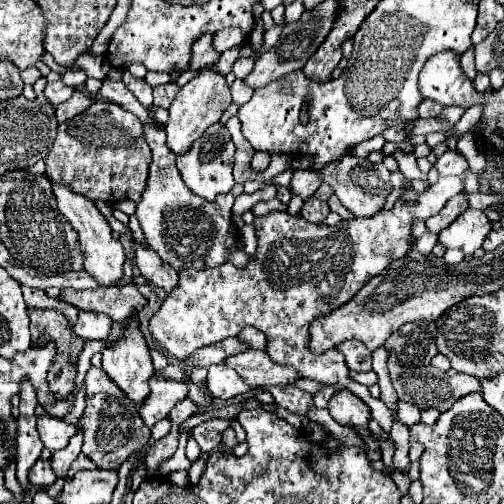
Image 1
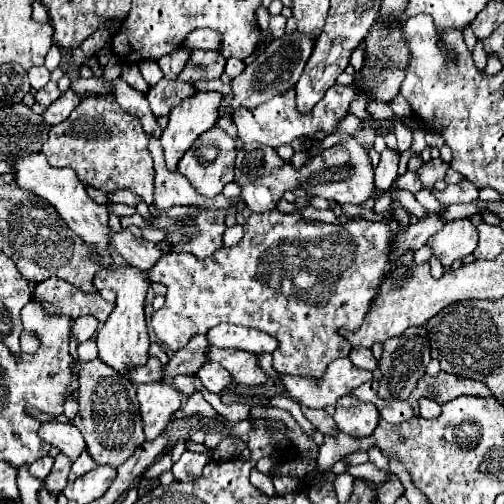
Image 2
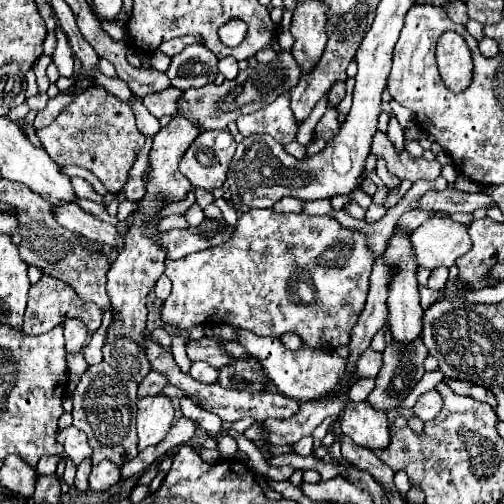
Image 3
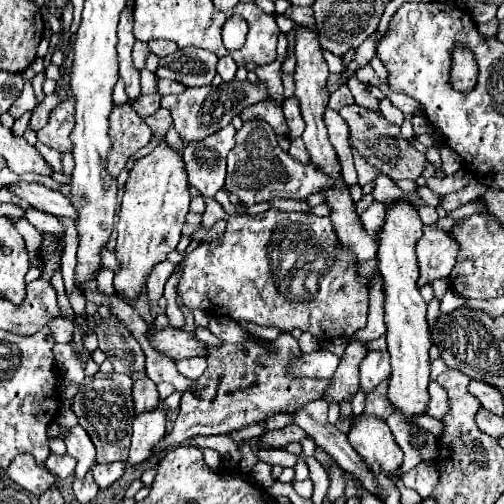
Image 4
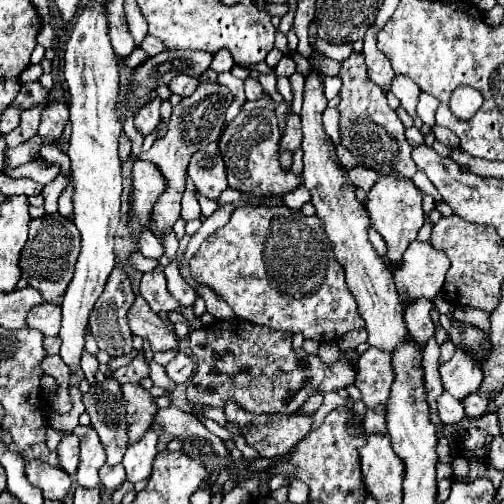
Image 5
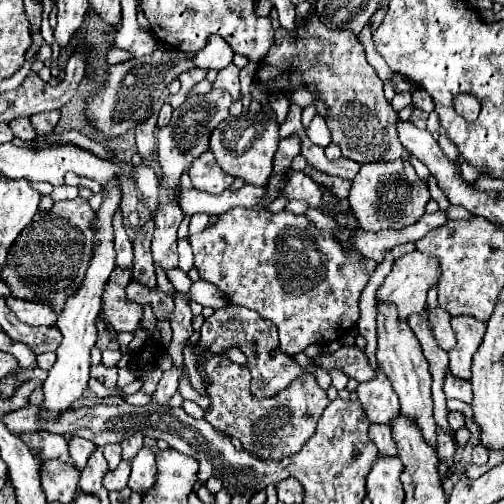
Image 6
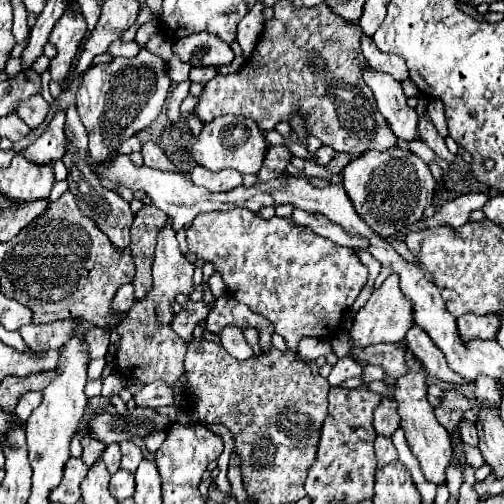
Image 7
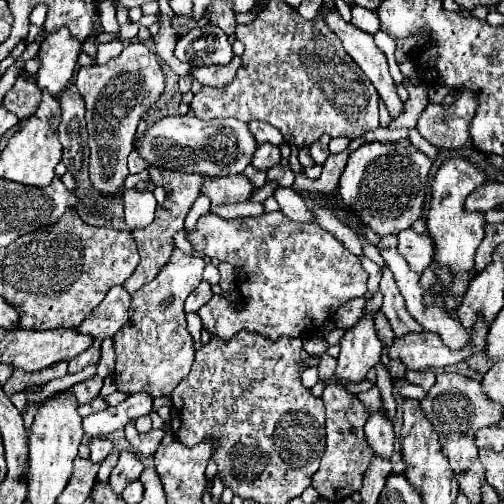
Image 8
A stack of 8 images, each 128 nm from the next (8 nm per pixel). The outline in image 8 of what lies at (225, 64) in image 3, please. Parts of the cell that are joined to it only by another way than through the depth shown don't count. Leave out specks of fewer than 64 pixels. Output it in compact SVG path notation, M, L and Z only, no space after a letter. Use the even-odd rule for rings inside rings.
M214 30L214 34L206 34L192 44L176 44L174 56L190 66L208 66L208 64L228 64L234 58L232 44L222 30Z

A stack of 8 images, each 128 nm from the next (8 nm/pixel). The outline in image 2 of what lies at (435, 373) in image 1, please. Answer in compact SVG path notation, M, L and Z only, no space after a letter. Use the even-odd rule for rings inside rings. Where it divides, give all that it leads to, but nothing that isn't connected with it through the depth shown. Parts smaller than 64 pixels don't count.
M438 372L436 376L428 376L424 374L420 378L420 384L416 384L416 388L412 390L408 402L412 404L414 410L418 410L418 402L422 398L431 398L436 400L440 406L462 396L462 394L470 394L470 396L490 396L490 388L484 386L478 380L472 378L460 378L460 376L452 376L448 372Z

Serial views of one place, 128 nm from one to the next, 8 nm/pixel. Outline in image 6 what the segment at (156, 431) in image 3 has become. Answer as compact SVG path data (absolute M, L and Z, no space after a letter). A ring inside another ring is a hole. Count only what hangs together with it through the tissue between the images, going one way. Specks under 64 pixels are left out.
M140 448L140 452L130 460L132 472L128 486L132 490L138 490L140 494L146 494L152 484L156 482L156 458L150 448Z

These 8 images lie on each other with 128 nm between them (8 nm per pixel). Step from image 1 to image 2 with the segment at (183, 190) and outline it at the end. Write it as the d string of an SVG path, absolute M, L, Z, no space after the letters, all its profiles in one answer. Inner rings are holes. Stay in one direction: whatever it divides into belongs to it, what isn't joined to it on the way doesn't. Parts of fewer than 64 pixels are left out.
M122 78L114 80L114 100L120 104L120 108L134 114L142 122L142 128L146 134L152 132L152 136L156 136L156 138L162 136L162 128L158 126L158 120L152 114L146 98L140 92L136 92L134 88L130 88ZM150 206L150 216L152 220L148 222L152 228L164 230L166 238L162 242L170 244L172 252L180 254L180 252L192 252L192 256L196 256L198 260L206 260L208 256L212 256L216 250L220 250L222 244L222 234L226 230L224 226L224 218L226 218L226 210L200 210L196 206L172 206L164 212L156 210L154 206Z

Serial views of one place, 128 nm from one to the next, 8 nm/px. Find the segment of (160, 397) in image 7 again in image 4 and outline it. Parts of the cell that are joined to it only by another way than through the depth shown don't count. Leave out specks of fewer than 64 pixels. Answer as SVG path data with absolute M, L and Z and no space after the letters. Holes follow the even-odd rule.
M186 358L186 360L178 360L176 366L178 366L180 374L184 374L186 378L196 380L196 378L202 376L202 372L206 368L206 360L204 358Z

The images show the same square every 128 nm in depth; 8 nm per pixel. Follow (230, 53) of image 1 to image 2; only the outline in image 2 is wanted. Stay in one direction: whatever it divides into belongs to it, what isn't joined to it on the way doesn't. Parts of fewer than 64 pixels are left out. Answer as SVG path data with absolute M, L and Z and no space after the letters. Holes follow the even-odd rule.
M194 50L190 62L186 64L186 68L180 72L178 80L180 82L188 82L192 84L198 78L220 78L224 72L224 64L226 58L220 52L212 52L212 50Z

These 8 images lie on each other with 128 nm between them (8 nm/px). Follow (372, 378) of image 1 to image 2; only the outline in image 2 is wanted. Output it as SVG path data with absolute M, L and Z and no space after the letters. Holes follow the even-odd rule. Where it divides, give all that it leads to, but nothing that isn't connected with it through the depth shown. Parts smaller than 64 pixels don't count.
M350 358L334 360L328 366L324 378L320 380L282 374L282 382L288 394L310 408L324 408L328 404L336 404L340 396L350 394L352 388L358 388L368 380L372 380L372 372L356 368Z

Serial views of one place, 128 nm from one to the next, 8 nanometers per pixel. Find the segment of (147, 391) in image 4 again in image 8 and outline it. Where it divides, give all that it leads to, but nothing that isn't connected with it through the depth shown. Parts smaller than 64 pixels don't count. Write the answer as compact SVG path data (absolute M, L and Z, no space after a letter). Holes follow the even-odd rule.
M122 450L120 452L120 460L118 460L118 466L112 470L110 474L110 486L116 494L122 494L124 486L132 480L138 480L140 472L144 470L144 464L140 462L140 458L130 452L130 450Z

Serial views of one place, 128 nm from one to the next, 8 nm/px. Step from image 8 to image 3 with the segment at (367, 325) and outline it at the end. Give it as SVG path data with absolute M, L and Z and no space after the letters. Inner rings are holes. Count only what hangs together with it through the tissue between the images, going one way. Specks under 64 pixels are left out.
M432 216L420 228L410 234L412 248L418 264L434 270L438 266L450 268L456 258L464 256L472 248L468 228L450 218Z

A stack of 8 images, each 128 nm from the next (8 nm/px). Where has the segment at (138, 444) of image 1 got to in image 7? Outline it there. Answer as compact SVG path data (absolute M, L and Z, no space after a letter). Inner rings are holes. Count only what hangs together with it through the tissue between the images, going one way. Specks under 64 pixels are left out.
M118 444L106 446L106 450L102 452L102 460L106 462L108 472L114 474L114 472L120 468L120 446L118 446Z

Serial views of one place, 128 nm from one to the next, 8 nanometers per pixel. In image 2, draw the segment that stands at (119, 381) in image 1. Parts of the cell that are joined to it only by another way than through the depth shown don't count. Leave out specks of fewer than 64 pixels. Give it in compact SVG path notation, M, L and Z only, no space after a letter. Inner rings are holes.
M134 266L120 268L120 278L112 278L110 270L112 268L104 270L106 272L104 280L102 280L104 272L98 272L94 278L94 285L98 291L110 289L116 292L116 310L104 324L100 324L96 334L96 344L98 344L100 360L128 378L130 370L144 366L148 362L150 340L148 340L148 329L144 318L144 298L146 298L146 290L150 288L150 282L148 282L148 272L140 272Z

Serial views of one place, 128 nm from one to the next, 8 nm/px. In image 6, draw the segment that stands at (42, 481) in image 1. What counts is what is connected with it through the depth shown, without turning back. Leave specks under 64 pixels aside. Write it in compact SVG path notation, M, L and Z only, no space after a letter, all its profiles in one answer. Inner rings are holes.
M70 438L68 442L68 452L70 452L70 458L72 458L72 464L82 470L84 464L88 462L88 456L94 452L94 444L90 440L84 440L84 438Z

